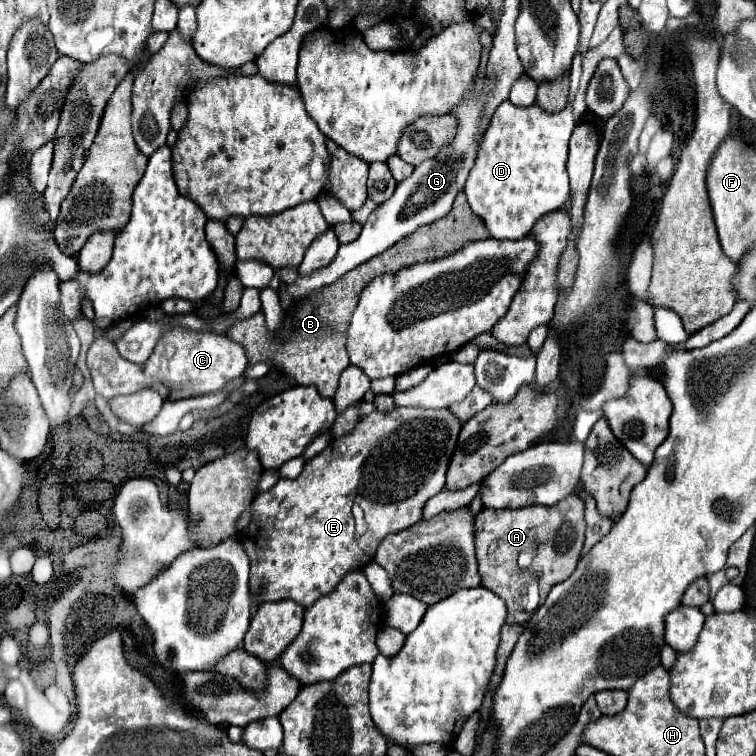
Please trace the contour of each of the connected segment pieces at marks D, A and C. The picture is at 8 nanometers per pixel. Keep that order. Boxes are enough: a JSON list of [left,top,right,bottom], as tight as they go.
[[464,53,582,239],[476,495,584,625],[86,321,248,399]]

